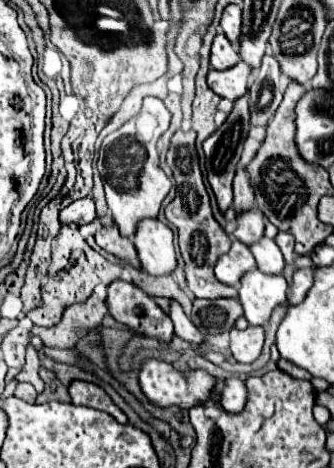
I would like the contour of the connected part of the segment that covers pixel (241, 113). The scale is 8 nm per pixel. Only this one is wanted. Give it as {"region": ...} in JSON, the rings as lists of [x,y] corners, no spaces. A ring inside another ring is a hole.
{"region":[[[248,95],[238,99],[234,103],[234,111],[228,115],[226,123],[216,129],[216,133],[212,137],[208,137],[204,141],[204,153],[206,153],[206,175],[208,175],[208,183],[216,195],[216,201],[218,201],[218,207],[222,213],[226,213],[230,207],[232,207],[232,179],[234,179],[234,169],[240,161],[240,155],[242,155],[242,145],[244,145],[244,139],[250,131],[250,113],[248,113]]]}

